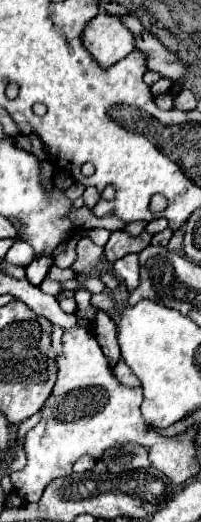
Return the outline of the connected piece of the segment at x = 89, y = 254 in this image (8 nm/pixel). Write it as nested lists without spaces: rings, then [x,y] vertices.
[[[83,237],[77,243],[76,253],[77,257],[75,263],[71,265],[71,269],[75,271],[77,277],[85,279],[97,269],[99,261],[101,261],[101,255],[103,255],[103,247],[95,245],[89,237]]]

